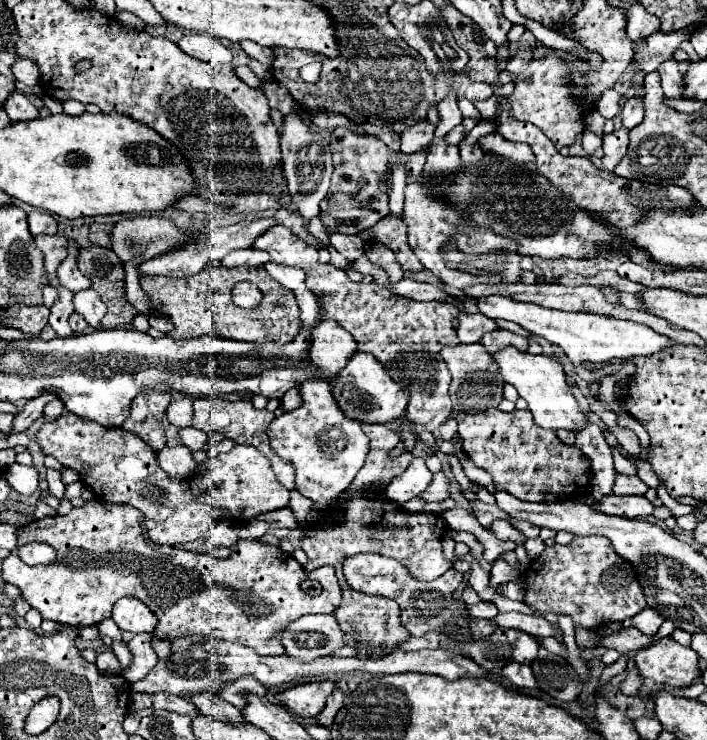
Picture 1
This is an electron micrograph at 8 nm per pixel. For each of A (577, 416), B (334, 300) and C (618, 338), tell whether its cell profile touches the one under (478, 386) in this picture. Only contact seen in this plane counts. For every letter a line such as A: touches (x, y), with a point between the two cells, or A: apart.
A: touches (497, 369)
B: touches (448, 369)
C: apart

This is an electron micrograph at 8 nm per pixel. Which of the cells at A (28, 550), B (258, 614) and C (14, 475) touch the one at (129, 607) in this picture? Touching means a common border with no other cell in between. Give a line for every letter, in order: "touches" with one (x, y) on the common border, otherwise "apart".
A: apart
B: touches (141, 602)
C: apart

